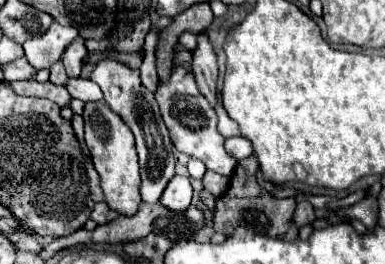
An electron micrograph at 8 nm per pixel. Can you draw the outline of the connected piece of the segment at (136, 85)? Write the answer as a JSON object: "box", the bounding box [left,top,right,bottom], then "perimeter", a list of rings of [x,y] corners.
{"box":[89,58,175,202],"perimeter":[[[113,58],[99,60],[89,78],[101,88],[109,108],[123,118],[123,122],[131,128],[131,132],[135,136],[137,154],[139,154],[139,170],[141,170],[141,198],[143,198],[143,202],[159,202],[167,182],[175,174],[175,160],[173,160],[169,132],[167,132],[165,122],[159,114],[159,104],[155,100],[155,94],[143,86],[139,68],[131,68],[131,66],[127,66],[119,60],[113,60]]]}

